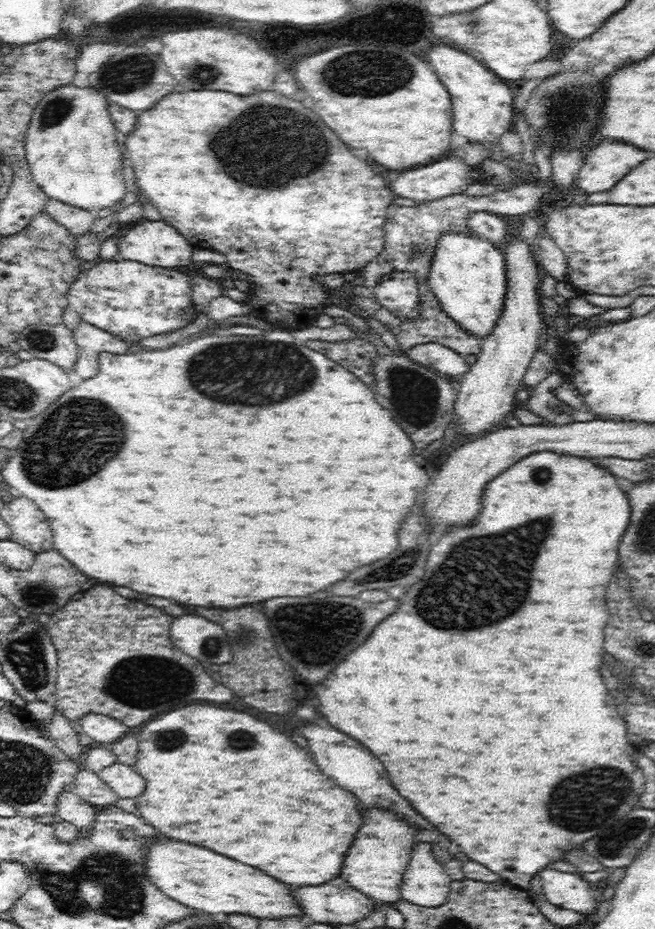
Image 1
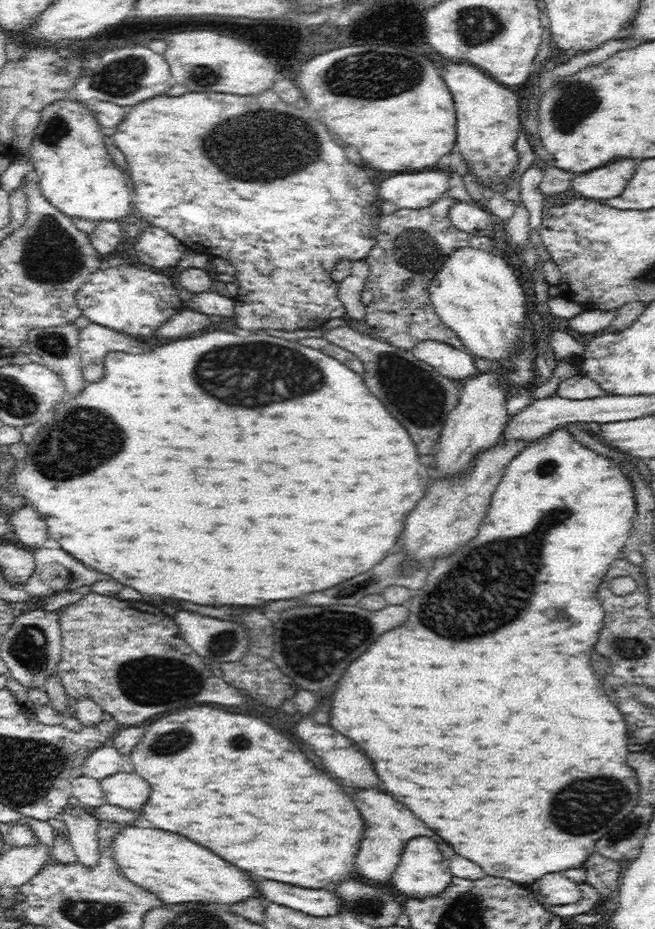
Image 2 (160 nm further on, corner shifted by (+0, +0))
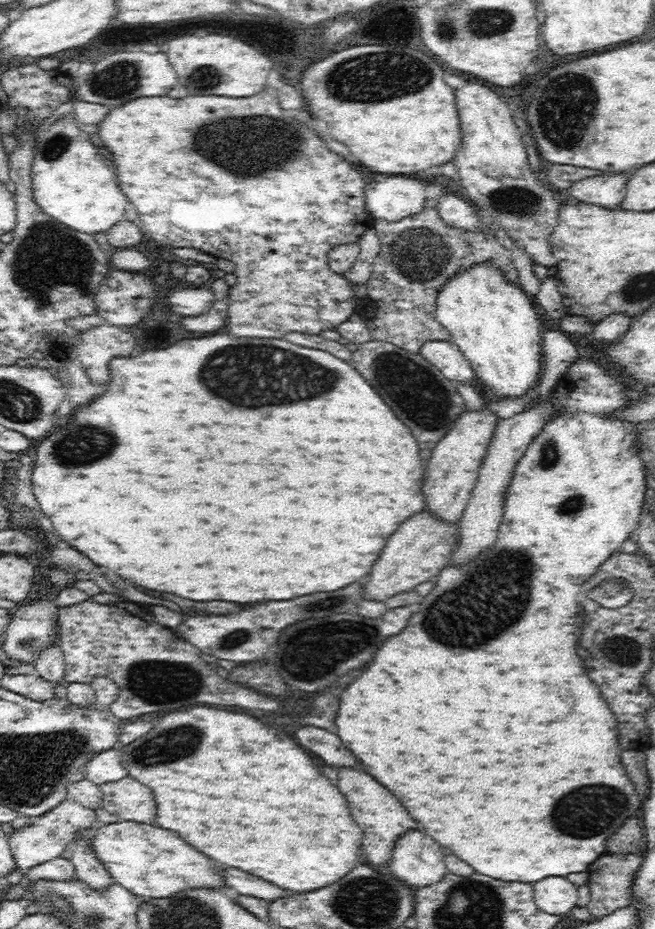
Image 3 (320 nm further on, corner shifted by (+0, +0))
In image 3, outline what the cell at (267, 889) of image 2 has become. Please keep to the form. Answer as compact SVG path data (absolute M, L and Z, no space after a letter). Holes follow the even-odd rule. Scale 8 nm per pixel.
M224 868L224 884L238 890L240 894L258 896L258 898L270 902L286 894L284 888L278 888L278 886L274 886L274 884L270 884L258 876L252 876L244 870L238 870L238 868Z

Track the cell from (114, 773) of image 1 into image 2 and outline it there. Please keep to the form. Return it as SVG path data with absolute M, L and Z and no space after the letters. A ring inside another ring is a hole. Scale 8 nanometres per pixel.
M127 768L116 774L99 779L108 804L121 806L142 813L142 808L150 796L150 786L133 769Z

